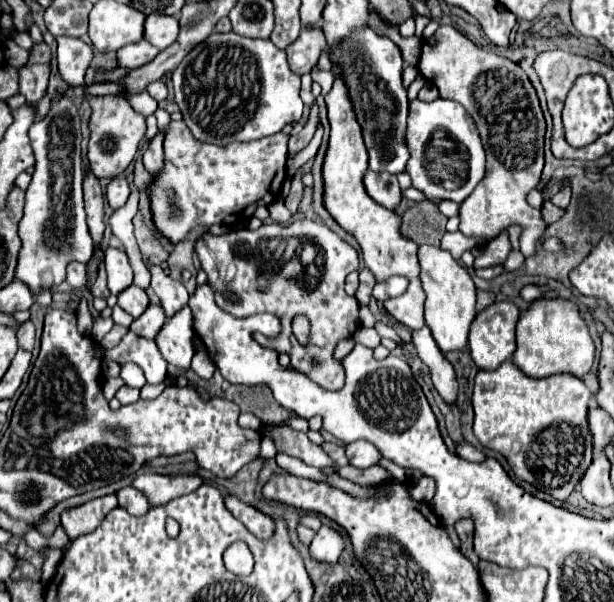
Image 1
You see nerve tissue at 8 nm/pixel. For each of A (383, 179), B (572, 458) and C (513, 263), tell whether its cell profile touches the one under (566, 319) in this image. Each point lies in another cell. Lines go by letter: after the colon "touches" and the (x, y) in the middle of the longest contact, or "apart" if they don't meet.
A: apart
B: touches (543, 377)
C: apart

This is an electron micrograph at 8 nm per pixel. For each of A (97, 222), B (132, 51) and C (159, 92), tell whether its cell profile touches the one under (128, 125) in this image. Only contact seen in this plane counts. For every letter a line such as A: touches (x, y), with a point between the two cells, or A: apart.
A: touches (93, 172)
B: apart
C: apart

